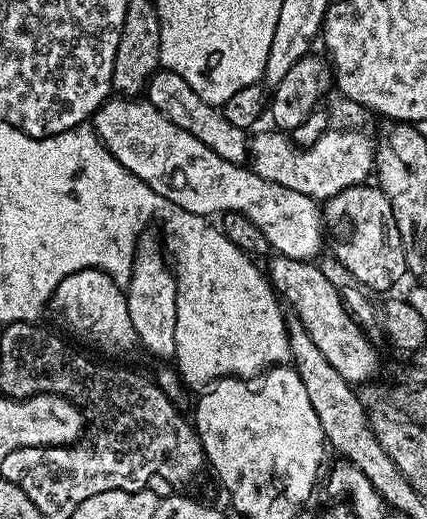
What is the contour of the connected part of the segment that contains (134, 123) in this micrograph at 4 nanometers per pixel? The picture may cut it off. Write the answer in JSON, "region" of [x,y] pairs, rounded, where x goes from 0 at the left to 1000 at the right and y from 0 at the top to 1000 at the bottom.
{"region":[[[255,189],[227,212],[220,225],[220,252],[227,266],[248,281],[248,289],[276,314],[295,320],[304,335],[333,343],[361,374],[370,374],[405,403],[443,408],[457,416],[496,420],[496,414],[527,408],[564,408],[623,451],[623,466],[639,487],[700,501],[738,503],[749,476],[763,470],[763,434],[754,401],[742,387],[717,374],[698,374],[698,366],[679,366],[670,358],[651,358],[651,351],[632,351],[593,331],[571,316],[541,316],[515,304],[501,289],[475,279],[464,266],[436,250],[419,249],[389,220],[379,220],[361,202],[337,189]]]}

